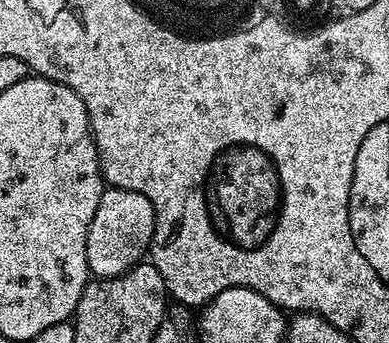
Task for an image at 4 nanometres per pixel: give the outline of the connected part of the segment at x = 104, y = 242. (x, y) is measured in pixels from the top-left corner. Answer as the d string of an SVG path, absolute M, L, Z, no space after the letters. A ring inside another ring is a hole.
M104 187L101 202L97 202L97 214L89 222L87 239L87 266L95 278L120 276L134 268L148 255L155 233L155 207L145 194L124 188Z

